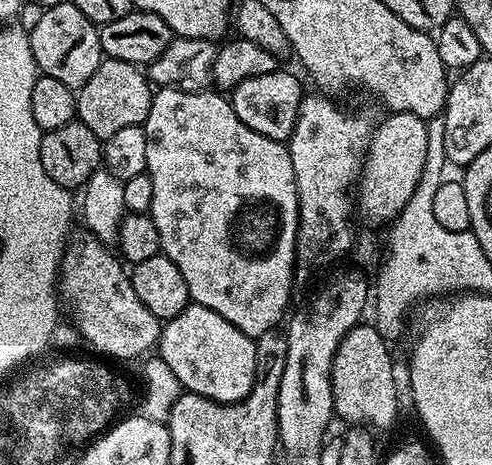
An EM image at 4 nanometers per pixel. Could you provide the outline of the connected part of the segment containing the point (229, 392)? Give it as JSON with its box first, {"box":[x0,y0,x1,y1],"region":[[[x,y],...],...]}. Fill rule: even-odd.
{"box":[158,302,257,403],"region":[[[191,302],[176,317],[163,324],[159,334],[158,355],[172,369],[172,373],[176,374],[177,380],[187,392],[218,403],[238,403],[251,392],[255,383],[256,347],[257,342],[240,332],[230,321],[226,321],[207,306]]]}

